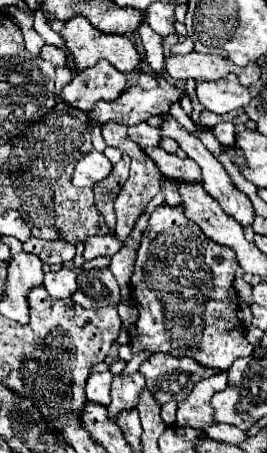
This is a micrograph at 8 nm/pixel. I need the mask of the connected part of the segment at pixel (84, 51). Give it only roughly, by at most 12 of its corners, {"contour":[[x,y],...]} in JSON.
{"contour":[[87,18],[67,20],[61,36],[85,70],[109,60],[129,74],[141,64],[127,36],[99,32]]}

